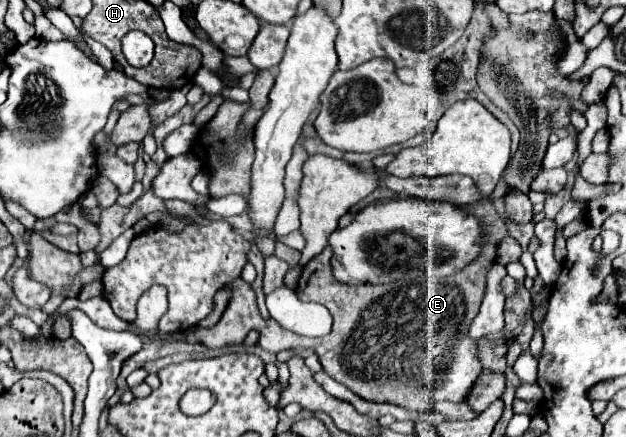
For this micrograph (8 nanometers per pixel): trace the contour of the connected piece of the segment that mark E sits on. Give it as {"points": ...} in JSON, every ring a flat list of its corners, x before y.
{"points":[[478,200,460,208,468,214,472,212,482,222,482,252,464,270,440,282,352,286,334,278,330,246,314,256,302,268,296,294,300,300,318,302,330,310,334,324,328,336,314,340,306,336,292,336,290,330,282,328,272,318,264,320,258,312,254,292,246,290,246,282,242,278,236,278,230,282,230,300,220,322,212,328,188,330,184,340,188,344,220,348,230,342,242,342,246,334,256,328,260,332,260,346,268,352,278,354,286,348,314,348,324,372,364,400,394,402,408,410,428,410,436,400,462,402,482,370,474,352,474,340,468,338,468,328,480,310,486,290,486,268,496,258,496,244,504,238,506,226,490,200]]}

